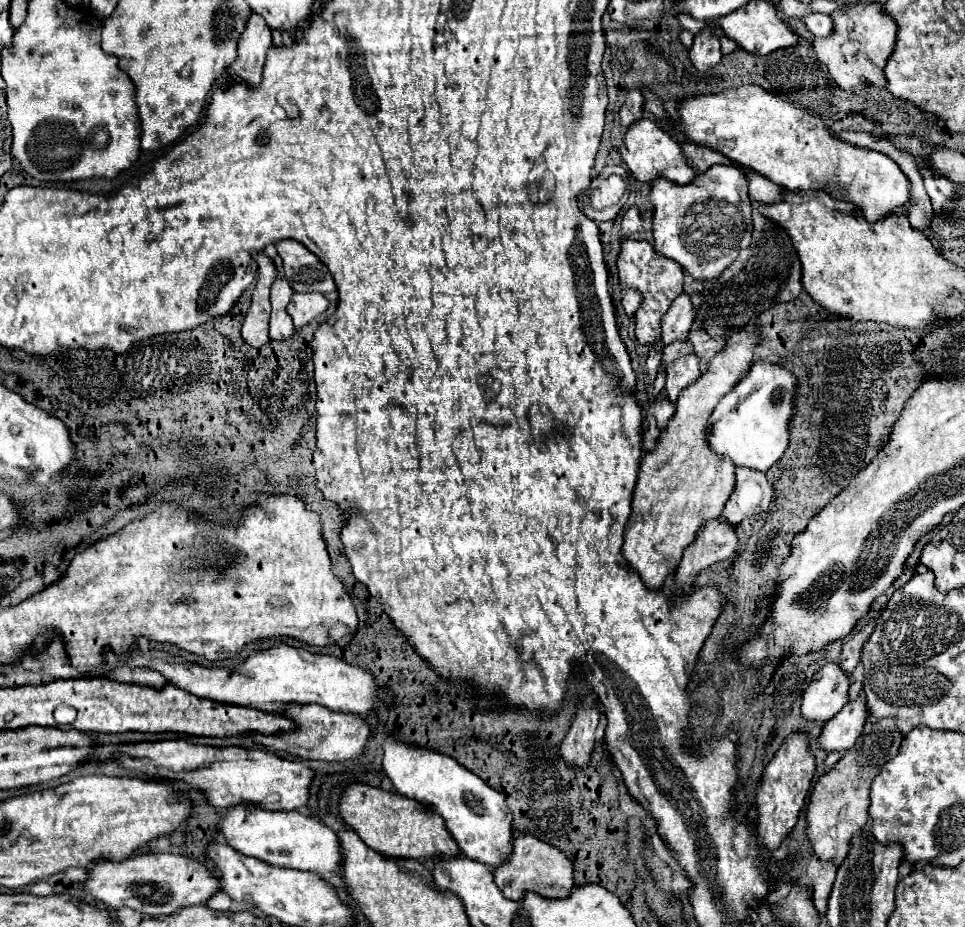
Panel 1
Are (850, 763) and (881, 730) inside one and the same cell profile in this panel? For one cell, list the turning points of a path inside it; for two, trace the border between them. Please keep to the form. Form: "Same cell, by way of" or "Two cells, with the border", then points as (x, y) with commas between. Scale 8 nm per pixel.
Same cell, by way of (865, 749)

